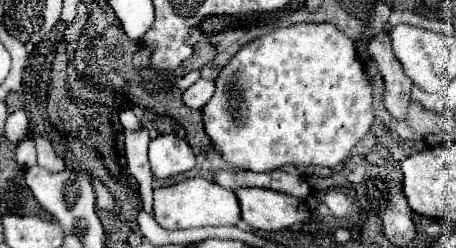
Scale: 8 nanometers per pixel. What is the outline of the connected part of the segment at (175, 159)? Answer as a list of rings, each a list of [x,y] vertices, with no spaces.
[[[159,134],[149,142],[149,162],[153,176],[165,178],[195,168],[195,154],[183,138]]]

